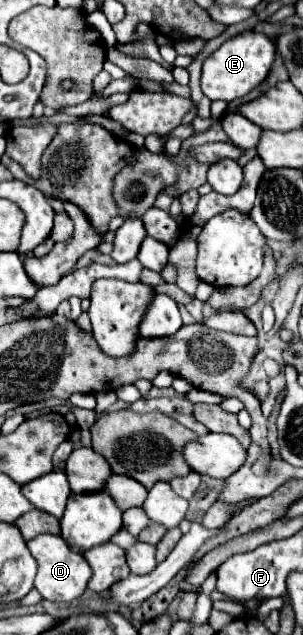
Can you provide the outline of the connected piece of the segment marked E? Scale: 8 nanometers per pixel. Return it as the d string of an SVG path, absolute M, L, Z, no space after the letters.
M245 30L229 40L225 40L205 62L203 62L203 76L201 76L201 90L209 100L225 100L231 102L235 98L243 98L255 86L259 86L273 64L275 46L273 42L255 30Z

